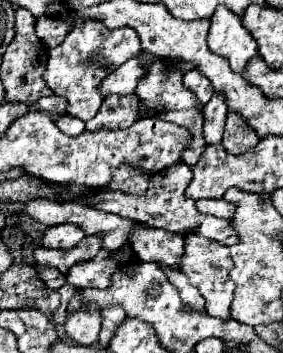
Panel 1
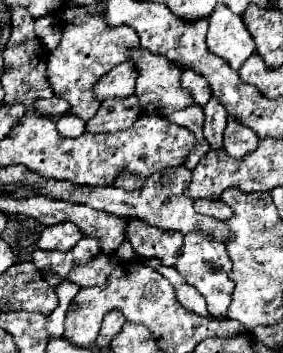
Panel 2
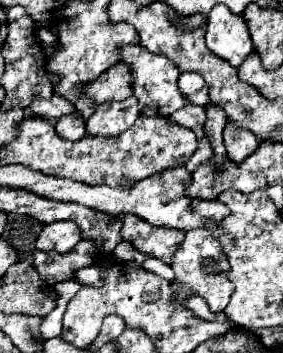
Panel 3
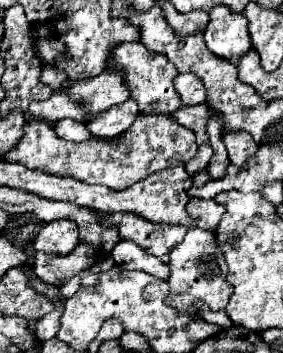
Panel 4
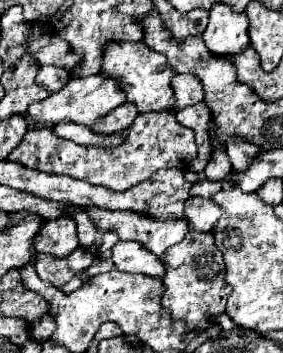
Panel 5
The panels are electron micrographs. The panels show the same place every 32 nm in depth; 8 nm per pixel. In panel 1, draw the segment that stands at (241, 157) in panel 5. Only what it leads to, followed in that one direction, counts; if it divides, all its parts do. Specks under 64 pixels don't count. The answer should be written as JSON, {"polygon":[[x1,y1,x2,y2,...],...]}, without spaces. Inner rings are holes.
{"polygon":[[228,112,226,118,226,130,224,130,224,138,222,138,222,146,228,152,234,152,236,156,252,150,258,144,258,136,256,132,252,132,252,128,248,128,248,124,244,124,244,120,240,120,240,116,236,116,236,112]]}

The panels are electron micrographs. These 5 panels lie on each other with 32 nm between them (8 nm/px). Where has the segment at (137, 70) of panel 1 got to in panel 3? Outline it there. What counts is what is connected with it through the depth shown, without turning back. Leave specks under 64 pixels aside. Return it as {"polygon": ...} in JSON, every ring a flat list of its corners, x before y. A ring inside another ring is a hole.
{"polygon":[[128,64,112,66,98,80,86,84,84,92,98,106,114,100,126,100,128,96,132,96,132,76,128,76]]}

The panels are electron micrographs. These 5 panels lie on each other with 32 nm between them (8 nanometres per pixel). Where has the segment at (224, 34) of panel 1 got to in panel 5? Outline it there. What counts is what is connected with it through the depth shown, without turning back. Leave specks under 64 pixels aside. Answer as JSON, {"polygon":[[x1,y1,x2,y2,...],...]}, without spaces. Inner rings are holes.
{"polygon":[[214,4,210,8,210,22,204,30,206,48,216,56,240,54,250,46,248,18,234,12,228,4]]}

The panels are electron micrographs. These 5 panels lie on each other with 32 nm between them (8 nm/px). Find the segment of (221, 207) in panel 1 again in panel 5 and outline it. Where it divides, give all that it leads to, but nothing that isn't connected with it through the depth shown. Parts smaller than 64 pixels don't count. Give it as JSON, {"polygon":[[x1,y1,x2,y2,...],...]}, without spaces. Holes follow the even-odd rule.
{"polygon":[[196,196,196,198,188,198,184,212,194,230,210,232,216,226,216,220,220,220,222,208,212,200,204,200]]}

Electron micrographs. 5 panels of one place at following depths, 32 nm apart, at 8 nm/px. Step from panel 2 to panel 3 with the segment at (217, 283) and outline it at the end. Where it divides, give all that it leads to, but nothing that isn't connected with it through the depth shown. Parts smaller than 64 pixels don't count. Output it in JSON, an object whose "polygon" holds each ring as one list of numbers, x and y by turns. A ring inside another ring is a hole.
{"polygon":[[196,228,186,234,184,242,180,244,180,248,174,254,172,270,176,272,176,282,172,282,172,288,176,292,180,286,188,286,208,302,210,312,224,312,224,308,228,306,228,300,234,292,234,284,228,280,228,268,230,268,230,264,228,264,228,258,224,254,220,242,212,236,212,232]]}

